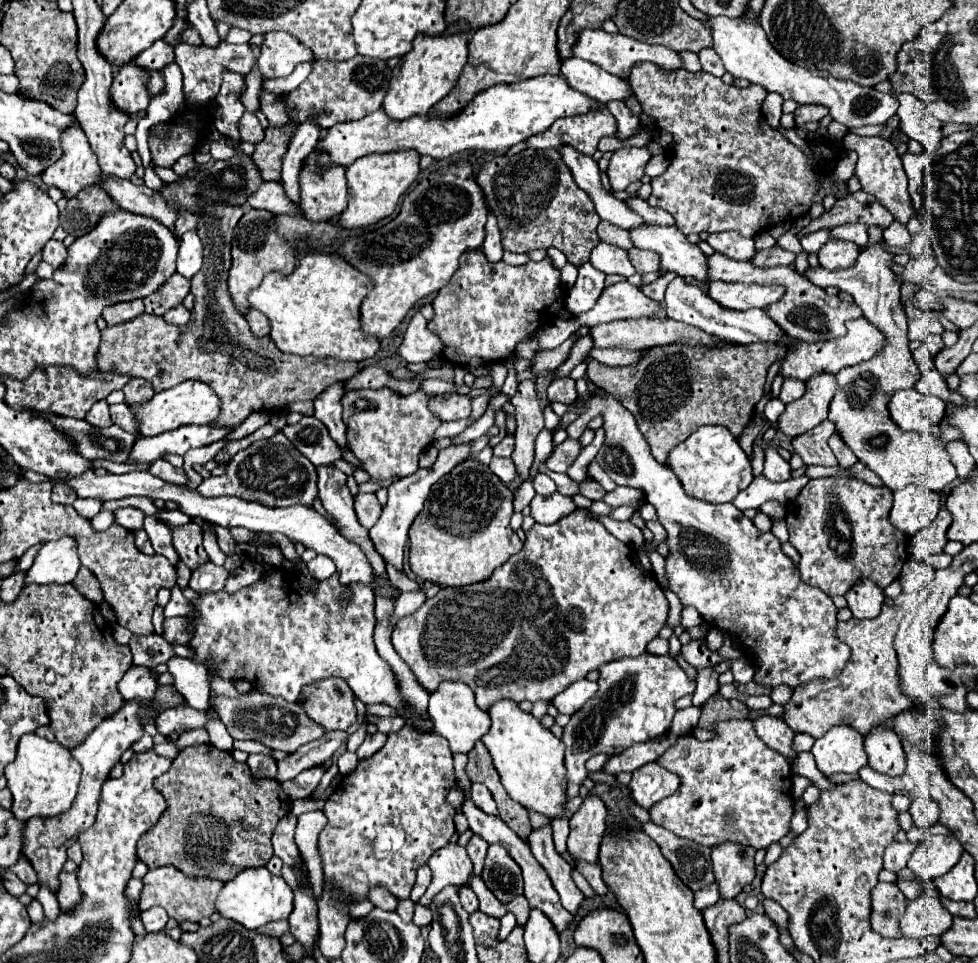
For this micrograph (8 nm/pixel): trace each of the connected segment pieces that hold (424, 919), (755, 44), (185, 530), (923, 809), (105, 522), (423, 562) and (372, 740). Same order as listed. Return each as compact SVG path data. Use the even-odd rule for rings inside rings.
M416 902L416 908L414 908L414 920L412 920L412 922L414 922L416 926L424 928L426 924L430 924L430 920L432 920L430 908L426 908L426 906L422 906L422 904Z
M712 16L704 22L712 30L712 48L722 58L724 68L734 78L744 78L752 84L764 86L768 92L782 94L784 100L796 100L798 104L824 104L828 106L832 118L846 128L884 124L898 110L898 102L892 94L882 94L876 88L862 88L848 80L838 80L828 72L800 68L786 58L782 58L768 42L766 32L760 28L758 18L722 18Z
M196 522L184 524L182 528L178 526L168 526L172 532L172 540L174 540L174 548L180 556L180 560L190 568L198 568L200 564L204 564L208 560L208 554L202 546L202 528Z
M928 796L926 798L914 798L914 802L910 806L910 814L912 814L912 820L916 826L930 828L938 822L940 808L936 808L936 802L928 800Z
M98 512L94 518L92 518L92 528L96 528L98 532L100 530L106 530L106 528L110 528L110 524L114 522L114 514L112 512Z
M468 458L436 486L432 498L410 526L410 568L418 578L440 586L482 582L494 568L502 566L510 556L522 550L522 540L510 528L514 496L486 464ZM440 484L446 486L442 494L436 496Z
M382 732L368 734L366 740L360 744L356 756L358 756L358 758L370 758L374 752L378 752L378 750L384 746L384 742L386 742L386 734L382 734Z

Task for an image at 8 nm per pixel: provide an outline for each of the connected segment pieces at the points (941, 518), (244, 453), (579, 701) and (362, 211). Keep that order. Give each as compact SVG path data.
M942 506L932 524L928 524L918 534L908 538L910 560L926 560L928 556L940 554L948 542L946 530L948 530L950 522L952 522L952 514Z
M278 432L276 436L268 440L254 442L246 450L240 450L228 464L228 472L224 476L210 476L200 486L198 492L202 496L238 496L242 500L254 500L266 506L294 506L294 504L306 504L310 506L316 492L316 466L308 464L292 444L288 444L288 438Z
M586 678L570 684L564 692L560 692L556 698L554 698L554 706L562 712L562 714L574 714L578 712L586 702L588 698L592 698L598 690L598 682L590 682Z
M412 150L404 152L386 152L362 156L346 170L348 180L348 208L340 216L340 226L344 228L360 228L376 224L378 220L390 216L398 204L398 198L410 188L420 172L420 154Z

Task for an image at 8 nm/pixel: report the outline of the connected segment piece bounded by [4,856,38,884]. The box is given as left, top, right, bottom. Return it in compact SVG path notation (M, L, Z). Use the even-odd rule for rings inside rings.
M20 856L20 860L12 866L12 868L4 868L6 872L14 872L24 884L34 884L38 882L36 878L36 870L32 870L32 864L28 864L26 856Z

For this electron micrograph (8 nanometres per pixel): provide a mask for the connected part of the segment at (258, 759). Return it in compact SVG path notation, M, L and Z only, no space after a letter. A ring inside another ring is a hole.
M250 754L248 766L256 778L276 778L276 760L264 754Z

